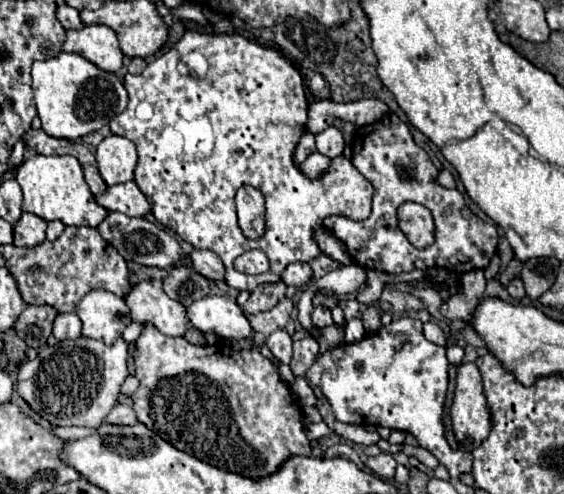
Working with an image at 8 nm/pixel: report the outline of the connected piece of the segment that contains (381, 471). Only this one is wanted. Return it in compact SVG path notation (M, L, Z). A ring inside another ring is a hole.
M382 452L378 456L370 456L366 460L366 466L382 478L392 478L394 470L396 470L396 460L388 452Z

